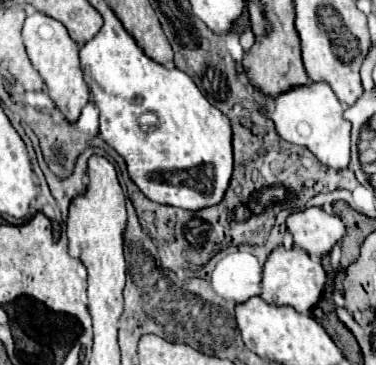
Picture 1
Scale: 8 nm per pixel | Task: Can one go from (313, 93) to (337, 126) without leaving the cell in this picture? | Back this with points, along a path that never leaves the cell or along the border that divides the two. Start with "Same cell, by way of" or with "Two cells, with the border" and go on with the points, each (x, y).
Same cell, by way of (317, 115)

